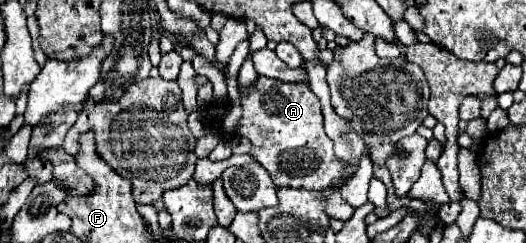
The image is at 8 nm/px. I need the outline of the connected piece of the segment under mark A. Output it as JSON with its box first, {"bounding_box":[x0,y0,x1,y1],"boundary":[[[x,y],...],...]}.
{"bounding_box":[231,76,357,190],"boundary":[[[259,76],[257,82],[251,88],[243,88],[239,96],[243,114],[231,134],[251,142],[251,156],[267,168],[277,188],[325,190],[357,172],[357,166],[343,164],[333,154],[333,140],[323,128],[321,102],[307,84],[285,84]]]}

